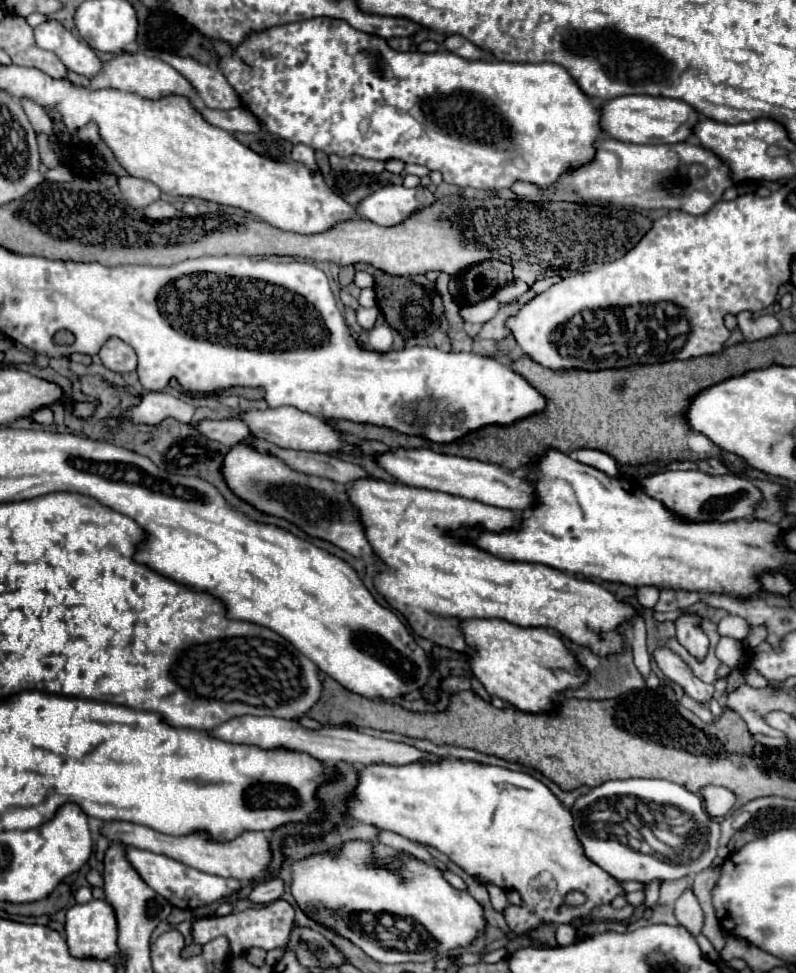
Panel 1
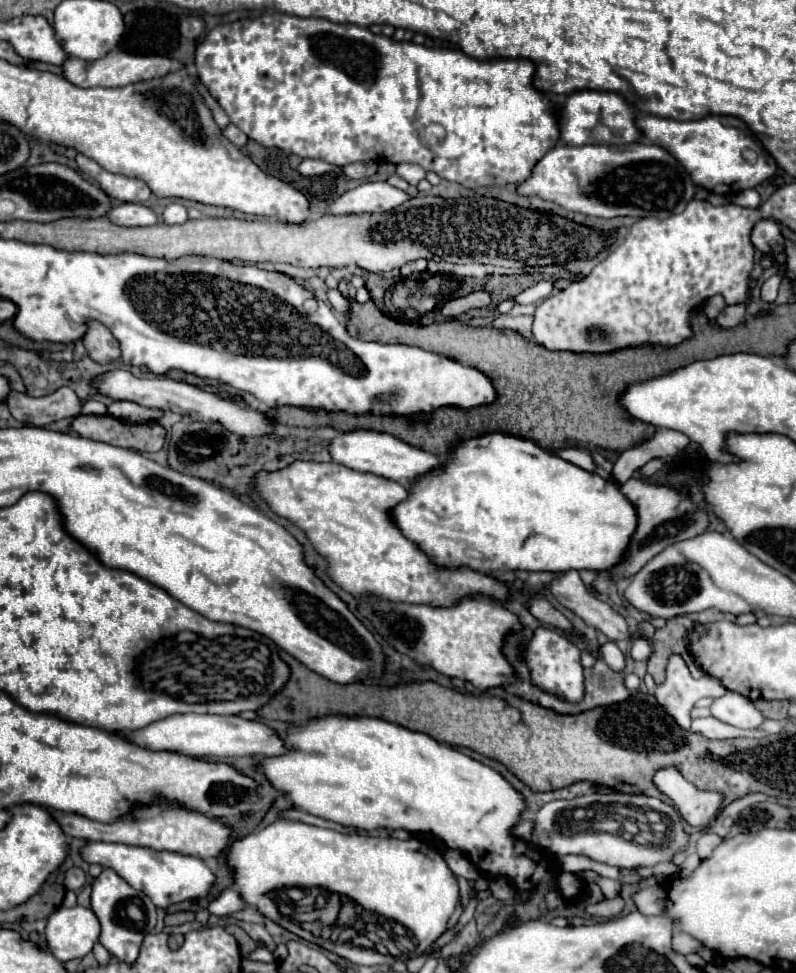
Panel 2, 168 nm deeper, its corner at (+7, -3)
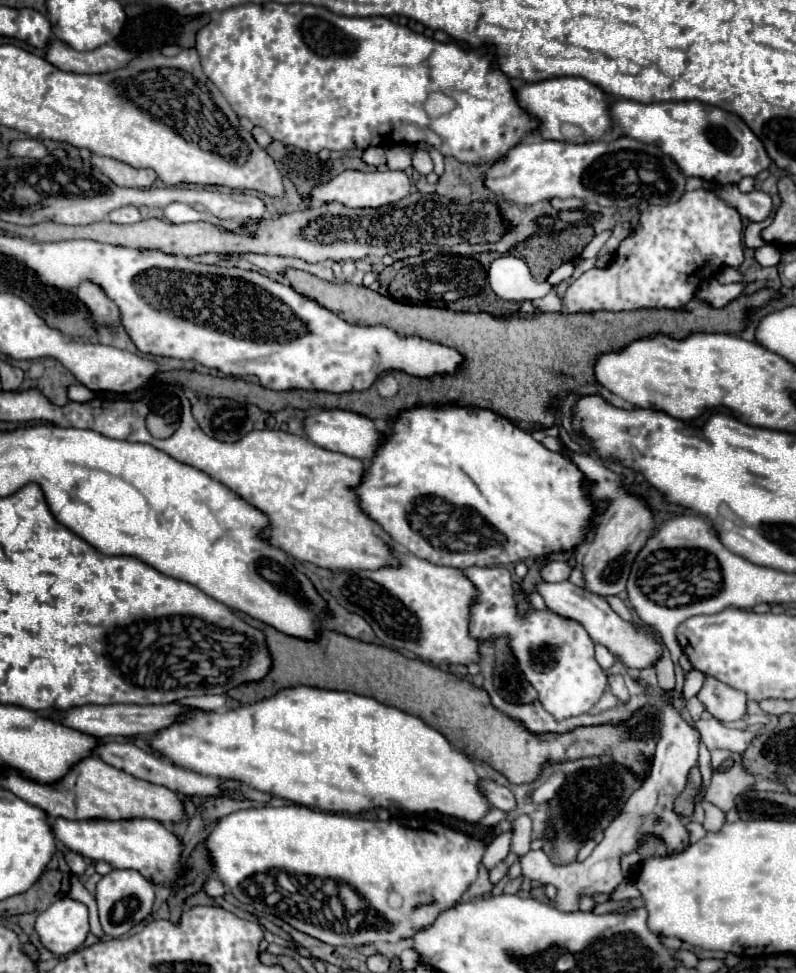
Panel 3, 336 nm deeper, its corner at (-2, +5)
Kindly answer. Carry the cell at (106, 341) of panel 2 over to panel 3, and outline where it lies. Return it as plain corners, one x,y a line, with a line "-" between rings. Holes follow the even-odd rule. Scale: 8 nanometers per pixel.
84,279
78,285
78,299
90,309
94,323
106,323
106,325
118,325
120,311
116,303
104,293
104,289
88,279

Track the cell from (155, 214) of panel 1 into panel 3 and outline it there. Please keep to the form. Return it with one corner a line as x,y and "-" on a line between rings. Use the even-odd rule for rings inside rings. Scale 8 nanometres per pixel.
120,207
108,213
108,221
118,223
118,225
130,225
130,223
140,221
140,213
136,207

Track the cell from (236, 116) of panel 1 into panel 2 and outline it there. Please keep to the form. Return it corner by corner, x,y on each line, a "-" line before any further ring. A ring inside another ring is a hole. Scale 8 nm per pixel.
229,123
229,125
223,129
223,135
225,135
233,145
237,145
237,147
243,147
243,145
247,143
247,135
245,135
237,125
233,125
233,123

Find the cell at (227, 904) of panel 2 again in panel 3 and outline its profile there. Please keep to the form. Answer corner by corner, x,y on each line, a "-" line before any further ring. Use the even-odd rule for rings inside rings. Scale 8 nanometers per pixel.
208,877
208,881
204,883
204,891
210,895
210,897
222,897
226,893
226,887
222,885
222,881
218,877

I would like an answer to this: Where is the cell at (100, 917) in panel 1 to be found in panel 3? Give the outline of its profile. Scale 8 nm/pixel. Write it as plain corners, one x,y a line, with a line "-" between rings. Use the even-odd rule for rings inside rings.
70,897
58,899
36,917
40,943
58,957
76,951
90,933
88,909

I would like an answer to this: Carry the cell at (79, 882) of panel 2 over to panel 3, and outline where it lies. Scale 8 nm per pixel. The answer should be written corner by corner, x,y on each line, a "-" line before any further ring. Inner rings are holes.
64,849
64,859
66,859
66,863
68,863
68,867
72,869
74,875
82,875
84,873
86,863
84,863
82,855
78,855
78,853
70,851
70,849

